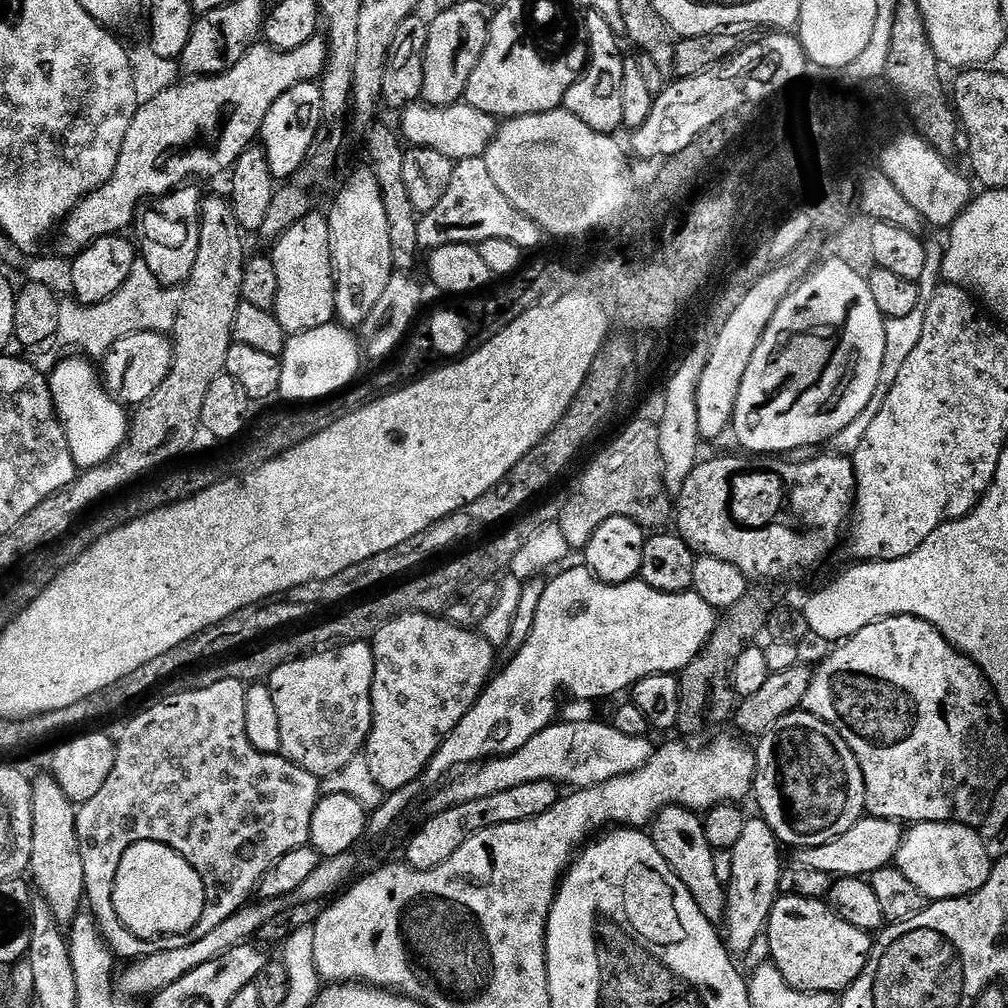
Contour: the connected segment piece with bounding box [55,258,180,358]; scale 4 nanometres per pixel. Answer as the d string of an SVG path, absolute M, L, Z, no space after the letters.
M137 259L134 270L130 270L130 278L126 278L126 282L122 282L122 286L110 294L106 302L80 304L74 298L61 299L55 343L64 348L73 348L76 351L73 353L88 358L102 358L114 346L114 342L132 332L171 333L178 318L179 301L180 292L175 287L158 282L154 274L150 274L150 266L146 266L144 259Z

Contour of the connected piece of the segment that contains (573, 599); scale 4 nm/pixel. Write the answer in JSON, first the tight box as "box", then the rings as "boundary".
{"box":[423,567,717,785],"boundary":[[[579,567],[568,568],[561,576],[547,581],[534,616],[533,629],[525,644],[514,653],[512,661],[501,672],[499,669],[492,676],[484,687],[484,693],[476,699],[474,706],[470,706],[470,710],[466,710],[462,722],[458,722],[458,726],[454,726],[452,733],[444,739],[424,770],[423,783],[439,785],[465,766],[475,766],[526,746],[534,734],[546,730],[557,719],[556,695],[560,691],[569,692],[574,699],[580,700],[576,702],[596,702],[592,700],[616,696],[619,692],[627,693],[633,684],[647,676],[659,672],[680,674],[702,651],[716,628],[717,609],[702,602],[694,591],[666,594],[646,586],[639,578],[628,580],[625,584],[607,584],[588,567]]]}

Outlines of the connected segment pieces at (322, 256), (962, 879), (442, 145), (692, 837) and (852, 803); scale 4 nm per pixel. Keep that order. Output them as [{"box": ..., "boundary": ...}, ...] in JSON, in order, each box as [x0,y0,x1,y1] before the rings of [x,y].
[{"box":[270,210,336,334],"boundary":[[[313,210],[306,218],[298,218],[294,226],[275,237],[276,244],[270,249],[274,274],[278,280],[276,307],[278,322],[295,334],[326,326],[336,320],[336,283],[332,273],[332,250],[330,248],[330,226],[322,211]]]},{"box":[894,824,994,902],"boundary":[[[913,824],[905,831],[894,864],[910,882],[914,882],[916,889],[924,895],[925,901],[935,902],[971,896],[982,886],[986,886],[994,867],[994,858],[986,850],[984,839],[975,827],[966,824]]]},{"box":[398,102,498,162],"boundary":[[[417,102],[403,109],[401,116],[404,117],[401,118],[400,124],[398,123],[398,128],[409,145],[438,150],[438,154],[446,154],[446,158],[454,162],[475,156],[483,157],[484,151],[496,137],[498,127],[497,117],[482,110],[474,110],[474,106],[466,102],[443,106]]]},{"box":[650,808,726,921],"boundary":[[[663,808],[650,825],[650,835],[654,846],[658,846],[658,854],[666,858],[670,870],[690,890],[694,902],[698,902],[698,910],[710,921],[723,921],[726,888],[714,872],[715,851],[706,840],[703,819],[691,808]]]},{"box":[754,710,865,850],"boundary":[[[797,710],[778,718],[774,726],[759,737],[760,749],[755,749],[756,778],[754,801],[760,807],[759,815],[772,827],[781,845],[789,844],[792,850],[822,846],[850,830],[865,811],[864,779],[856,761],[856,755],[846,746],[842,734],[825,720],[814,714]]]}]

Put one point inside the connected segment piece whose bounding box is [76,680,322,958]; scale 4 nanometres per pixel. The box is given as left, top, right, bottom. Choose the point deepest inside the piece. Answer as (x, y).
(185, 775)

